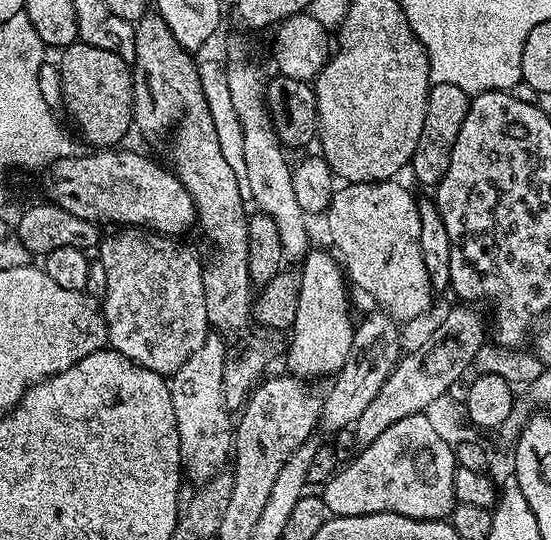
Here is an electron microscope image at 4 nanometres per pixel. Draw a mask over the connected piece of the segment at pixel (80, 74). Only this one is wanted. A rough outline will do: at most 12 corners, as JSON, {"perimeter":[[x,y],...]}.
{"perimeter":[[66,46],[67,115],[95,150],[134,125],[136,77],[118,53]]}

